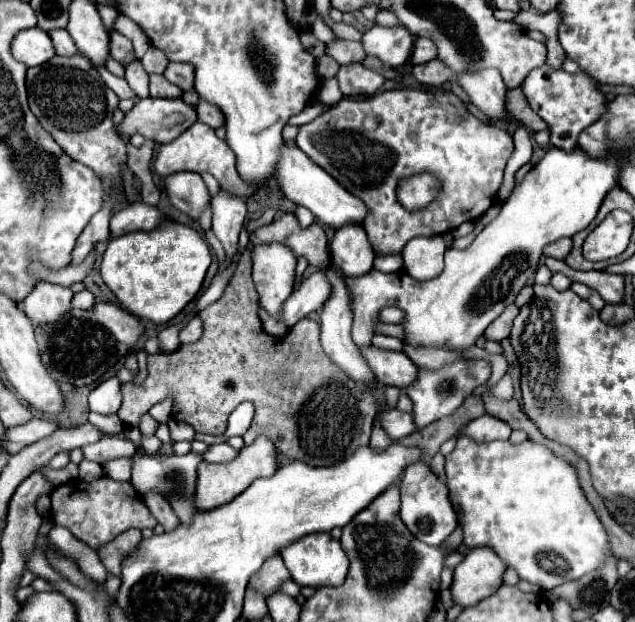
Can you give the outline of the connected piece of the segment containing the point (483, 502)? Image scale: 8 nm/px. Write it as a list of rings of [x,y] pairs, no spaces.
[[[459,437],[453,453],[449,453],[445,459],[445,473],[451,501],[457,503],[461,511],[459,519],[463,523],[463,543],[469,549],[495,549],[507,567],[513,567],[521,579],[539,583],[545,591],[549,591],[567,581],[575,581],[605,563],[609,555],[607,531],[593,507],[587,503],[575,469],[567,461],[547,451],[547,447],[539,447],[539,443],[531,441],[515,447],[509,441],[477,445],[467,437]]]

